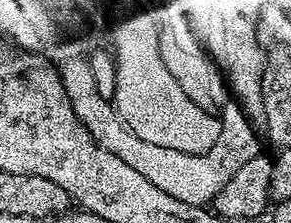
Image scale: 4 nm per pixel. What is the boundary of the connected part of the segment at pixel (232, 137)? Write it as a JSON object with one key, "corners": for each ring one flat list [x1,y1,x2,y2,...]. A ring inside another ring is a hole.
{"corners":[[69,82,69,86,65,86,65,92,73,104,73,112,77,112,81,124,85,124,89,128,93,140,97,140,97,144,101,144,101,148,113,152,113,156,121,156,121,160,125,160,125,164,129,164,129,168,141,172,141,176,145,176,145,180,149,180,149,184,157,184,157,188,161,188,161,192,169,192,169,196,177,196,177,200,185,200,185,204,207,206,219,195,219,190,225,188,225,184,233,176,233,172,237,172,237,168,241,168,241,164,245,164,245,160,249,160,261,152,258,132,251,127,250,120,234,104,231,104,222,111,222,130,220,138,217,140,219,146,213,145,211,158,205,158,202,154,179,158,179,162,175,162,175,158,163,158,163,148,159,148,155,144,139,142,137,138,131,137,131,134,124,133,122,126,119,126,119,123,115,121,114,114,111,114,107,105,103,104,103,99,97,95,96,89,91,86,91,82,87,82,87,84,89,86,73,88,73,84]]}

